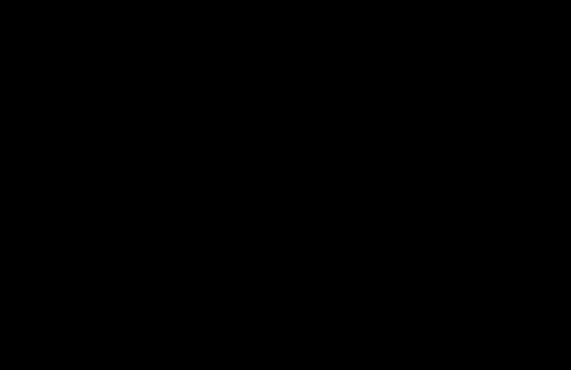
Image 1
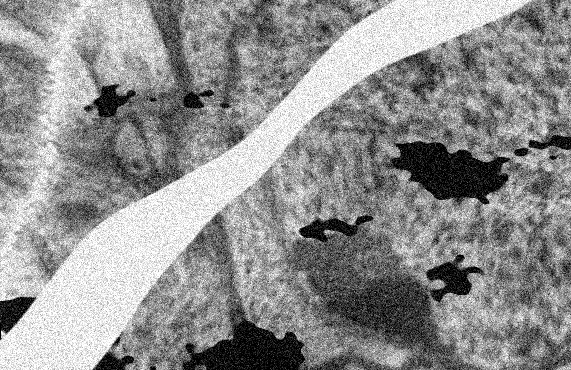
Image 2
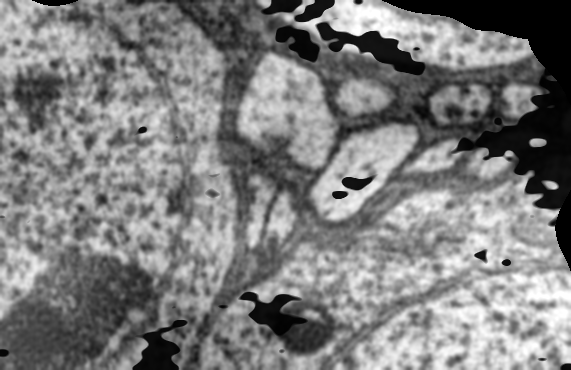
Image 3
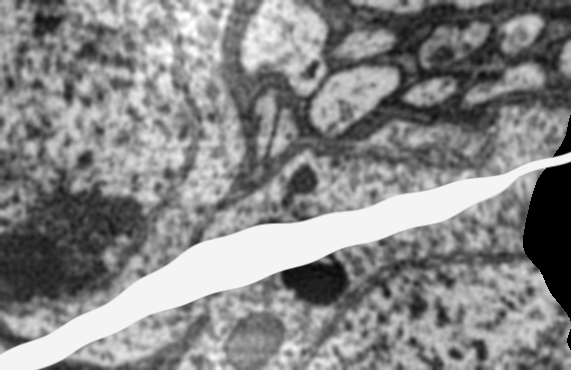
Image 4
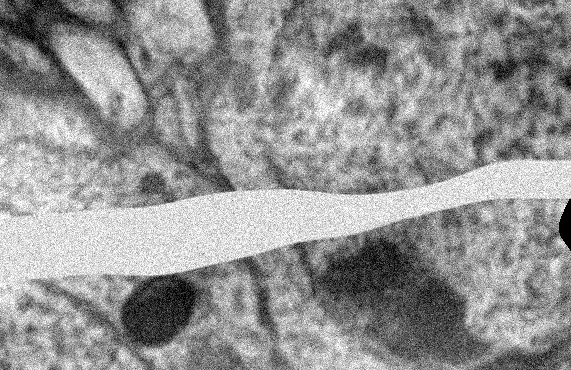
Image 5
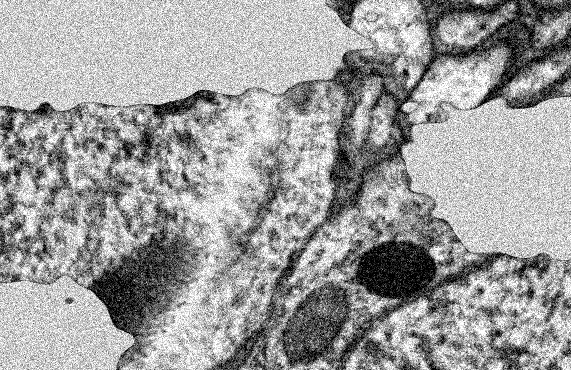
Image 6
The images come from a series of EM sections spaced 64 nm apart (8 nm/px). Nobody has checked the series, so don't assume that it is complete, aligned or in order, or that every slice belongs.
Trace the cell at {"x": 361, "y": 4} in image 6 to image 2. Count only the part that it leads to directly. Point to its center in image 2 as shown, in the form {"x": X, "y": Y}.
{"x": 131, "y": 53}

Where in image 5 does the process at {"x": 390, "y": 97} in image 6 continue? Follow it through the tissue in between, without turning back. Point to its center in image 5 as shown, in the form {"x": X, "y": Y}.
{"x": 164, "y": 126}

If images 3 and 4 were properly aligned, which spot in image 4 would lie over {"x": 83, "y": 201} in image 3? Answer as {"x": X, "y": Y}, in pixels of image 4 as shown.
{"x": 76, "y": 133}

